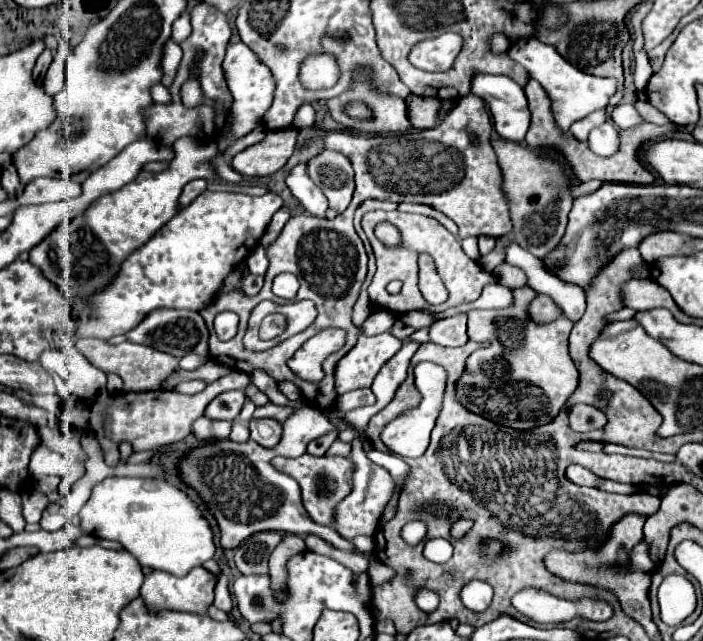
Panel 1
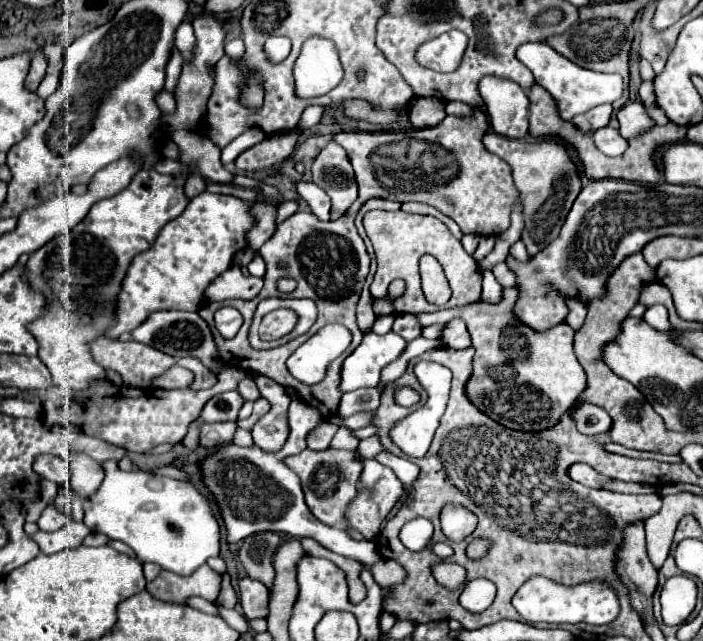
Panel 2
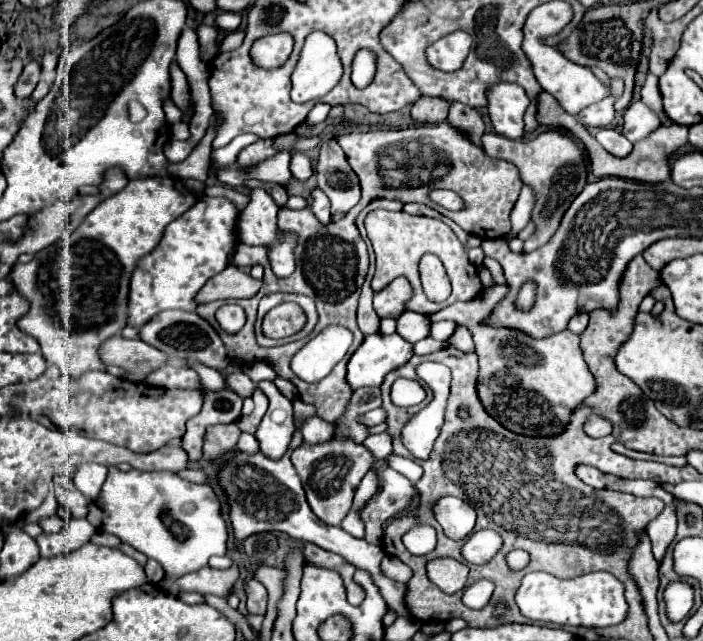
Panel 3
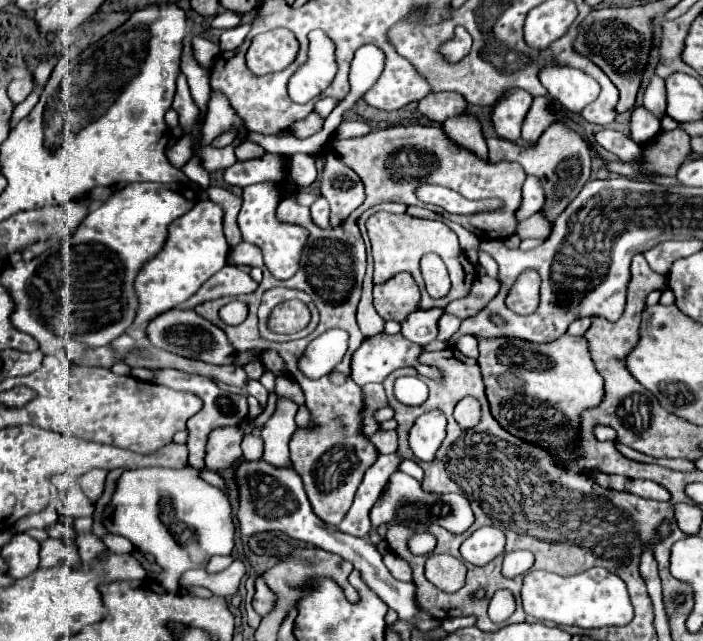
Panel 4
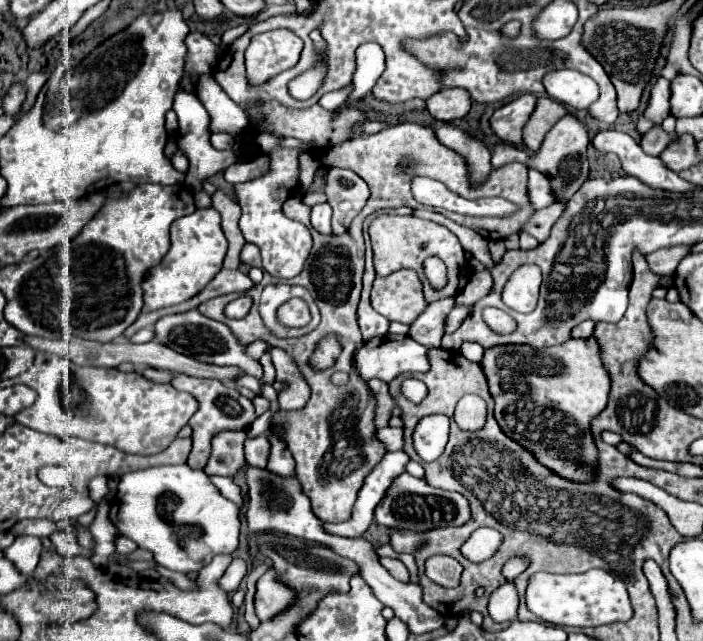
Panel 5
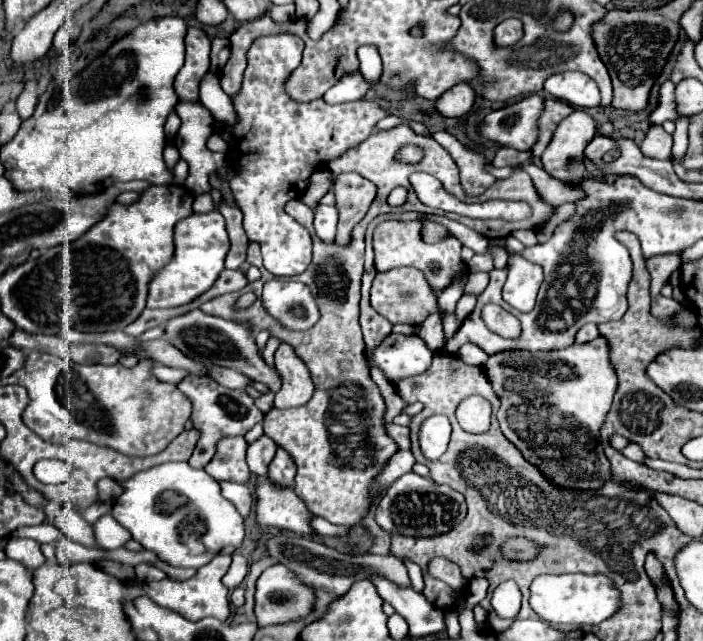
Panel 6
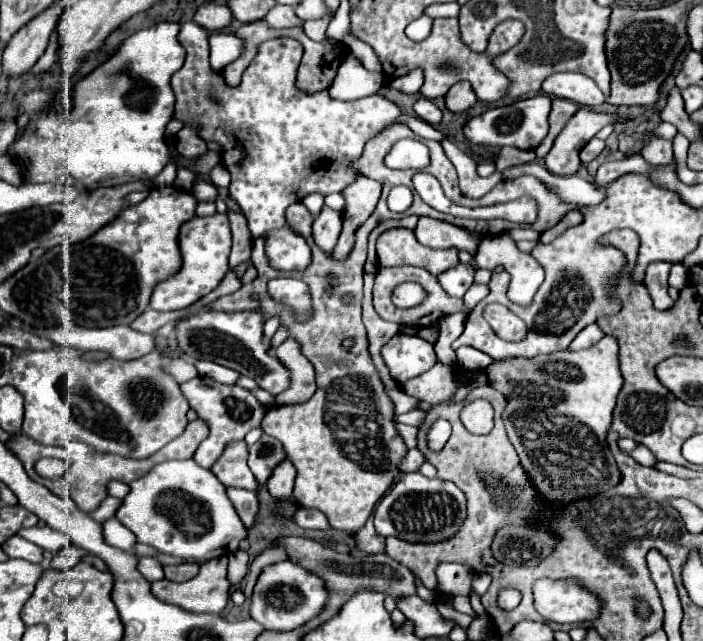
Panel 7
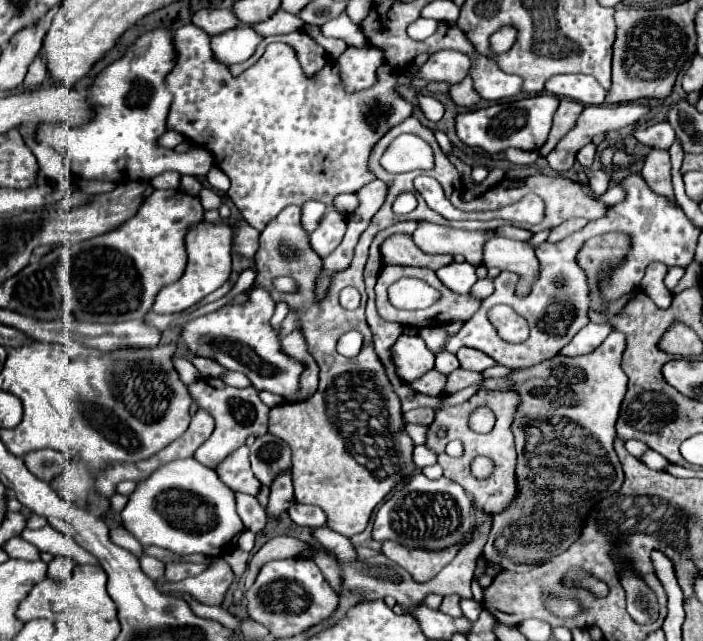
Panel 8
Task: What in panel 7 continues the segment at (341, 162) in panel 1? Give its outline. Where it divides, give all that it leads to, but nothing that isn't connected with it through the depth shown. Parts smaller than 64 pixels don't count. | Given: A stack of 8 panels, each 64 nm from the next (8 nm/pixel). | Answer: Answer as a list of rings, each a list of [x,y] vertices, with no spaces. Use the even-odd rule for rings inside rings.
[[[360,176],[356,184],[350,184],[344,190],[346,196],[346,208],[344,208],[344,228],[338,238],[338,244],[332,252],[334,260],[346,260],[350,250],[354,248],[354,234],[356,230],[368,220],[368,216],[374,212],[376,202],[380,198],[382,186],[376,180]]]

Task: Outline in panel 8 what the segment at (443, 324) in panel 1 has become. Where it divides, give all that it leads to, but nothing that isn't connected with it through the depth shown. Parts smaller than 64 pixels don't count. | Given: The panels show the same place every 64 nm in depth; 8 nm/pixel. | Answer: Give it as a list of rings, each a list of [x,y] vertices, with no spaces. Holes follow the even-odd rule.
[[[460,348],[458,350],[458,360],[460,366],[472,372],[484,372],[490,366],[496,366],[496,360],[490,358],[488,354],[476,350],[476,348]]]

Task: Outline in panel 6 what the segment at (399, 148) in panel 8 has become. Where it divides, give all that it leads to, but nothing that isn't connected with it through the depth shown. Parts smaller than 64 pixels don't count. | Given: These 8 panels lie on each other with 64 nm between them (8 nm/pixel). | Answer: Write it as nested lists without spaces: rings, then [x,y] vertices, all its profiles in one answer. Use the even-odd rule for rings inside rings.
[[[406,144],[398,150],[398,160],[402,160],[404,164],[418,164],[422,160],[422,148],[414,144]]]

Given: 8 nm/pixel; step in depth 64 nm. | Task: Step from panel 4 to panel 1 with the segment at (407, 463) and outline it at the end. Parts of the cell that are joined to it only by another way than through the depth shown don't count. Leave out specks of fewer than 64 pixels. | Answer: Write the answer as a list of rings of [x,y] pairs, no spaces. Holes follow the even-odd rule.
[[[372,450],[372,452],[368,452],[368,458],[372,458],[372,462],[376,462],[378,466],[388,468],[388,472],[396,478],[398,484],[404,484],[404,480],[410,476],[410,466],[396,454]]]

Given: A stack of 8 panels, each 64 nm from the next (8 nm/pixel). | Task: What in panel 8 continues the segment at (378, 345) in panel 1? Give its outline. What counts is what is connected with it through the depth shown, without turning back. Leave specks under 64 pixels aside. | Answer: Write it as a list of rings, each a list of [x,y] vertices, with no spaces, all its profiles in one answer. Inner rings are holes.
[[[402,334],[392,346],[392,356],[400,378],[406,382],[414,382],[434,368],[434,352],[428,352],[428,346],[420,336]]]

